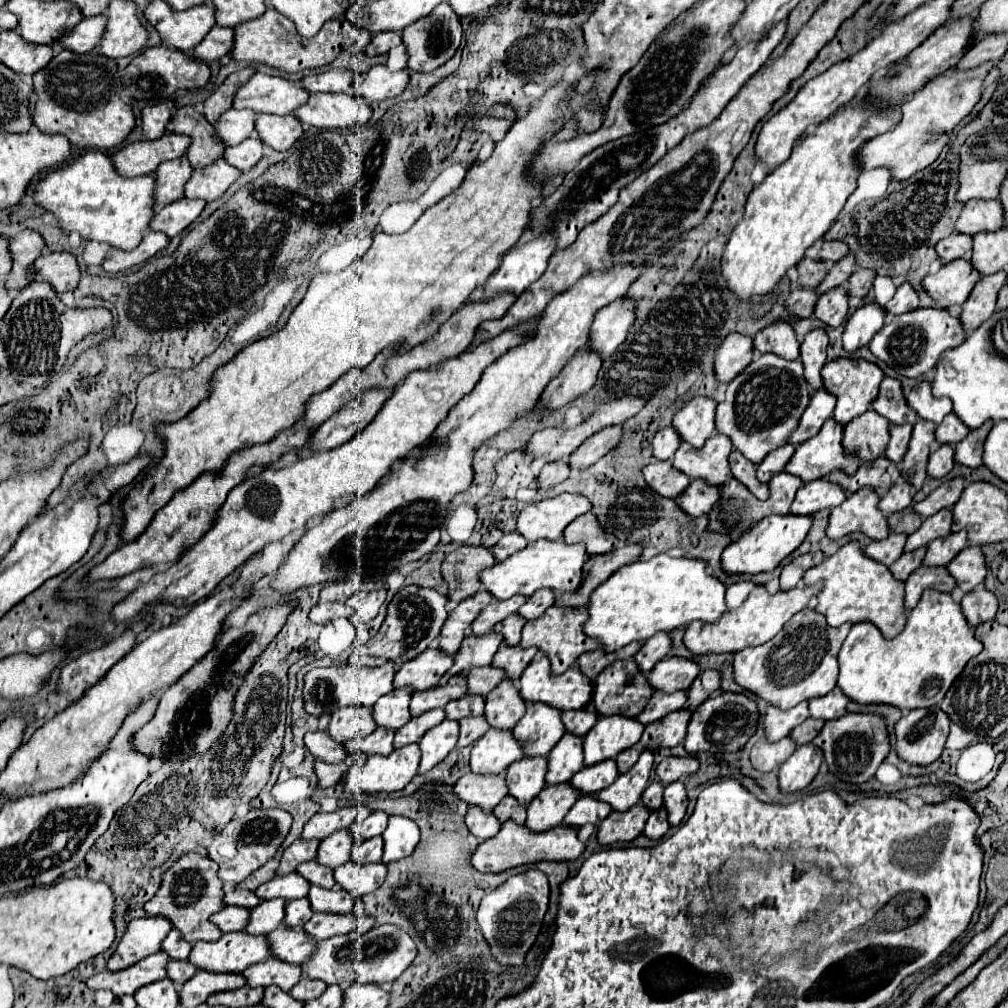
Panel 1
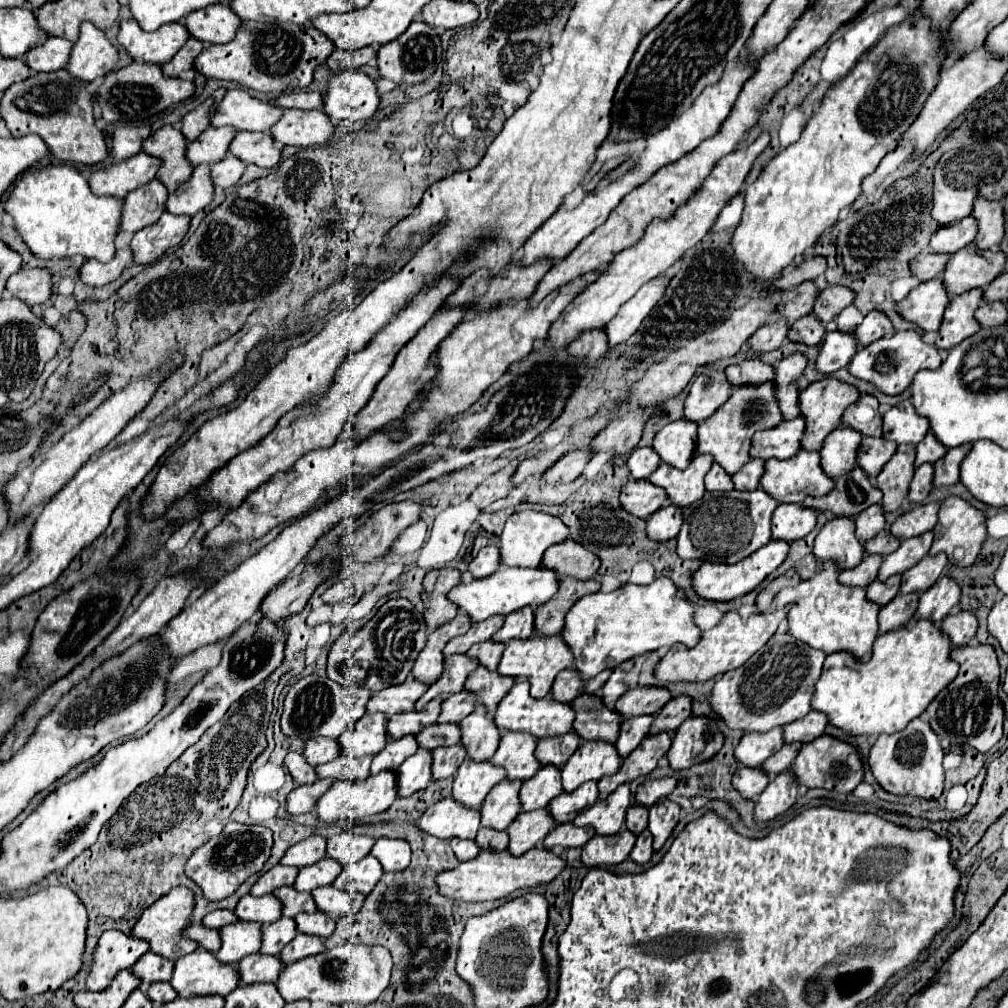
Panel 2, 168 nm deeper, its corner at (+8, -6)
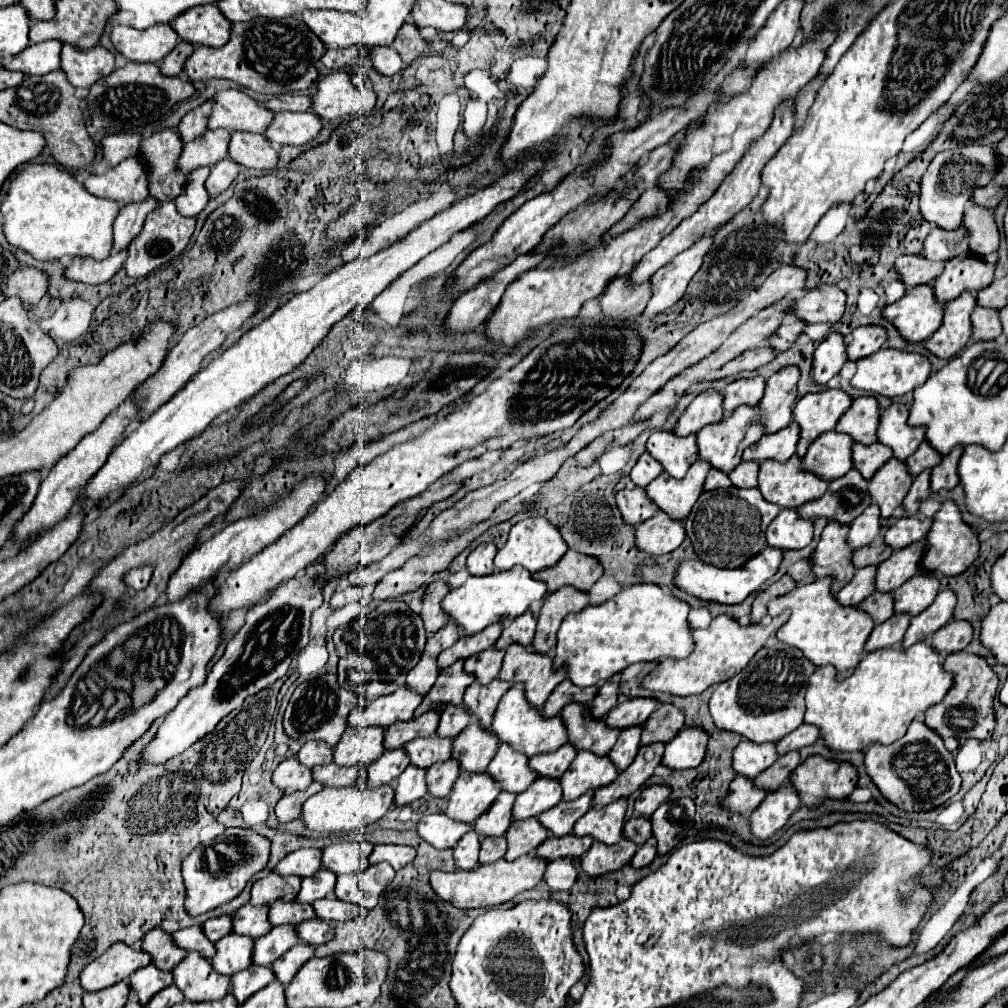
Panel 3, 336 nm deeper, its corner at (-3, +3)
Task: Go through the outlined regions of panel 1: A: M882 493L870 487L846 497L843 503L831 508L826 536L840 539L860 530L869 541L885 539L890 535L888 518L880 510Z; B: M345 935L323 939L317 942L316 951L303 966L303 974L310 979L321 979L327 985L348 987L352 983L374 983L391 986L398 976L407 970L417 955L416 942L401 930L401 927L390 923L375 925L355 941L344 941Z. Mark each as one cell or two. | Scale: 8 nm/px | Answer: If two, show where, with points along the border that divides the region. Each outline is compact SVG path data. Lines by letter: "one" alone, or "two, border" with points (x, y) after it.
A: one
B: one

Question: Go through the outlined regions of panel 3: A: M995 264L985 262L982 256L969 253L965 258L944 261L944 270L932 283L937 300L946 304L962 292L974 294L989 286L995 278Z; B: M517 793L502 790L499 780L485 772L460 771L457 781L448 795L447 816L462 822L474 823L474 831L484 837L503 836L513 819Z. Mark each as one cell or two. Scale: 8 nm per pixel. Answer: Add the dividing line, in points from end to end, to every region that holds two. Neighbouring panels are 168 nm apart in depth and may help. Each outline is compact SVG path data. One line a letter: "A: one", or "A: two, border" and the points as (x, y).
A: one
B: two, border (501, 789), (490, 806), (474, 822)

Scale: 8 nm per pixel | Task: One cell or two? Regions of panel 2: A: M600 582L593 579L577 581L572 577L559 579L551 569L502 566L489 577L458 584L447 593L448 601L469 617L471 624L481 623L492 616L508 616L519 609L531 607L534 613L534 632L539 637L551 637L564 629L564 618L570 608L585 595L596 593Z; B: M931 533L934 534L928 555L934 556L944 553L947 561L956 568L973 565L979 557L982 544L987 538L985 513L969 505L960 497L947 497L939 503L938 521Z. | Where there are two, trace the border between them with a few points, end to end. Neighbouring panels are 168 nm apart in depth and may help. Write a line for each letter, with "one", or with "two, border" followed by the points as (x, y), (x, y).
A: two, border (560, 579), (554, 594), (533, 610)
B: one

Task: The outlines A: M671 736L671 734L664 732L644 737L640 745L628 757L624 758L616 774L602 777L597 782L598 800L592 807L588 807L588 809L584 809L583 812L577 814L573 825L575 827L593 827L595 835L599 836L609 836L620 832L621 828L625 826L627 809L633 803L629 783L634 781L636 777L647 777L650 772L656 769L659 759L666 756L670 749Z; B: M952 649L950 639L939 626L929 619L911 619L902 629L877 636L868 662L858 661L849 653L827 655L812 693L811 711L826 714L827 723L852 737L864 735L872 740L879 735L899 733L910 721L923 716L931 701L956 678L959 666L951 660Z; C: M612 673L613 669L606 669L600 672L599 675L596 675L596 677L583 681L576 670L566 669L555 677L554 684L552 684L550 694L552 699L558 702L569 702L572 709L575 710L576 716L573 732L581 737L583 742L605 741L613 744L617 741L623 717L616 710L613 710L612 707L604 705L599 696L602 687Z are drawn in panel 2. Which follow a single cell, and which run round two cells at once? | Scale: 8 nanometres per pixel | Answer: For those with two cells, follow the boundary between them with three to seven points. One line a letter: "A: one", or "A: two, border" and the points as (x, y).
A: two, border (628, 784), (620, 784), (606, 797), (598, 800)
B: one
C: two, border (598, 696), (582, 692), (570, 703)

